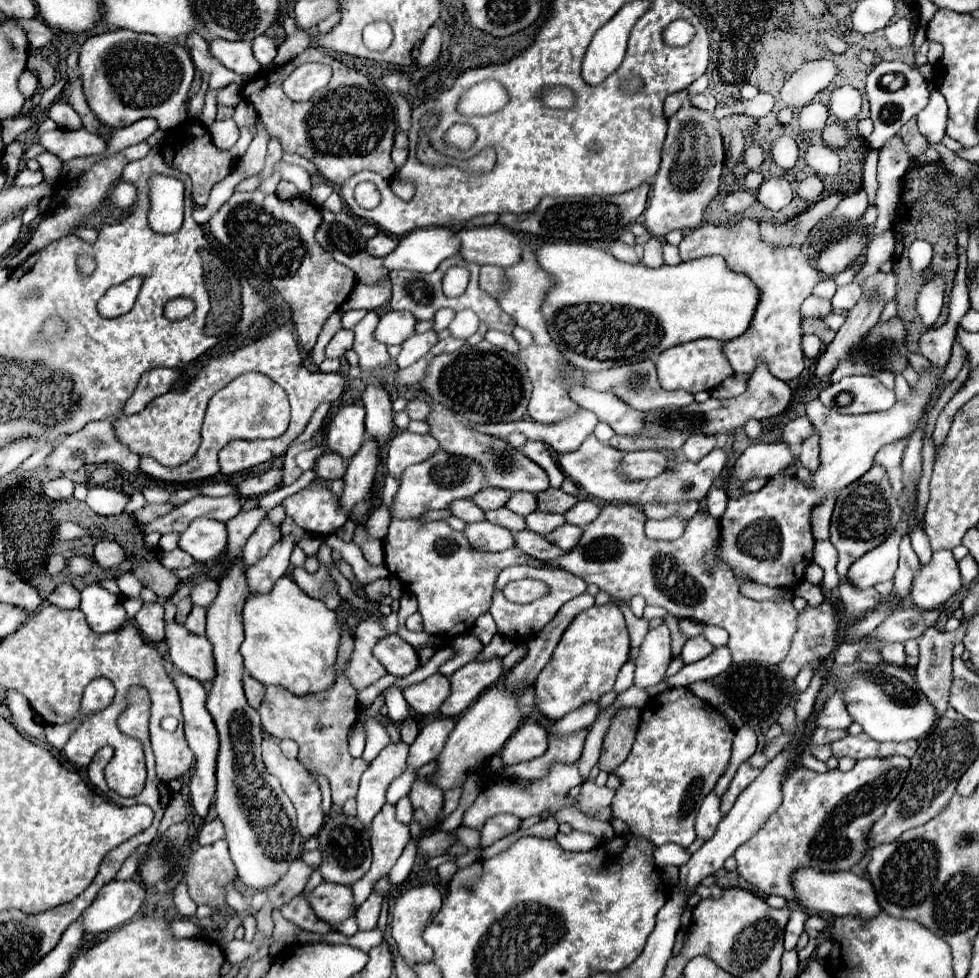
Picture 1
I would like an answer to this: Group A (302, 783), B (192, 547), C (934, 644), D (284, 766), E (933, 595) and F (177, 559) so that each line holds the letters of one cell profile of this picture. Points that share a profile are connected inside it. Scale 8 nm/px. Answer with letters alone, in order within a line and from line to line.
A D
B
C
E
F

